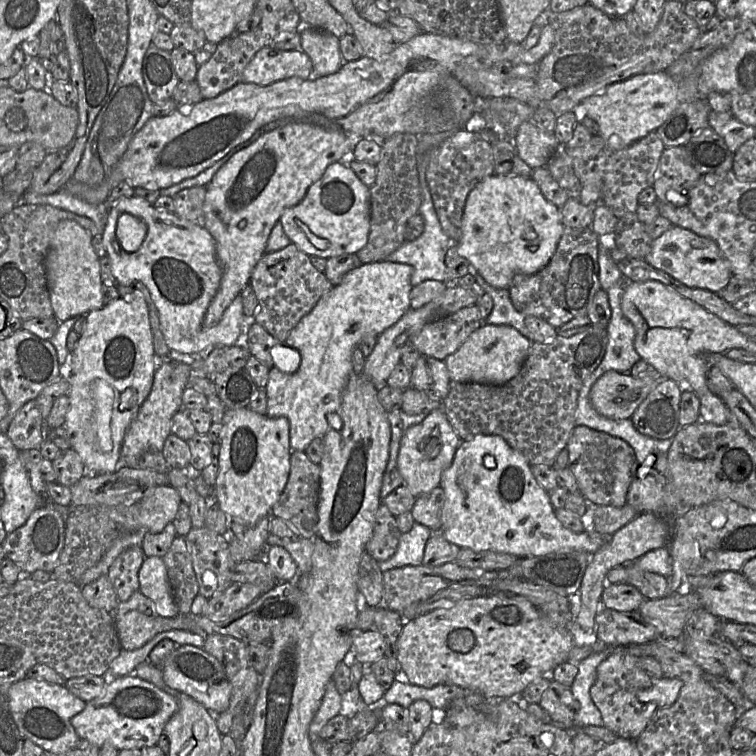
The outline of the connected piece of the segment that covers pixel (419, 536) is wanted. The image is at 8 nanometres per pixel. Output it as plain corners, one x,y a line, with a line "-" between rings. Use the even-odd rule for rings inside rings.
415,522
410,531
401,534
395,553
379,563
381,570
422,565
426,543
433,533
430,528

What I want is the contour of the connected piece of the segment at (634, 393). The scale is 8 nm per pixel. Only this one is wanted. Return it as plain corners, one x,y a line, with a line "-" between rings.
655,369
648,370
644,377
633,377
610,370
592,385
589,400
593,408
604,417
630,419
650,392
667,379

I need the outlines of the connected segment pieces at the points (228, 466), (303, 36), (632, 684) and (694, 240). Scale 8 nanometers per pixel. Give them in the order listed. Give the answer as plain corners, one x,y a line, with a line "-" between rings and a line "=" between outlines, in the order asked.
238,408
226,409
221,424
219,472
213,487
217,503
229,519
257,522
270,516
289,478
289,422
285,417
270,418
249,408
=
303,27
298,32
300,49
311,59
315,79
334,74
341,68
345,61
341,56
338,37
310,27
=
613,652
604,659
596,670
596,680
590,688
590,697
601,713
603,727
618,737
636,740
644,731
658,709
655,703
641,702
639,692
652,684
647,673
638,666
639,657
628,652
=
674,225
652,241
645,262
688,287
705,289
717,294
726,288
733,276
728,261
714,240

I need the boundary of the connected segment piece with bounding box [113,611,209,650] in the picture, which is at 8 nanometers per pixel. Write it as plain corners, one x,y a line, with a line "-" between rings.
137,611
114,614
115,628
122,650
135,650
143,646
156,634
170,630
187,630
207,637
183,617
147,616

